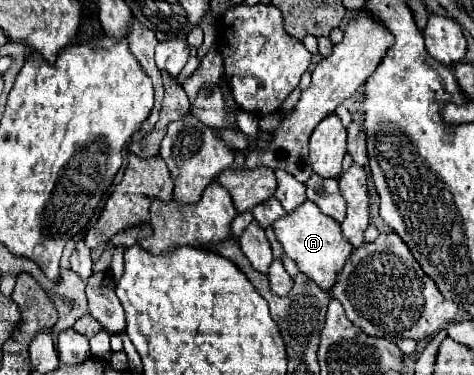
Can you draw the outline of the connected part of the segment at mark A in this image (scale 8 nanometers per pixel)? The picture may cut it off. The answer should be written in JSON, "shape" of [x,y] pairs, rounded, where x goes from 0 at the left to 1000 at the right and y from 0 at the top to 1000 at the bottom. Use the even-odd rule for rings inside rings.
{"shape":[[[652,533],[631,544],[618,565],[589,581],[576,597],[576,619],[584,629],[584,645],[597,661],[597,677],[618,688],[622,704],[631,709],[631,720],[643,736],[652,736],[656,747],[665,747],[686,773],[694,773],[707,757],[707,741],[711,741],[715,720],[724,715],[728,693],[745,672],[745,656],[724,629],[719,603],[707,587],[698,587],[694,576],[686,576],[673,560],[673,549],[652,539]]]}

